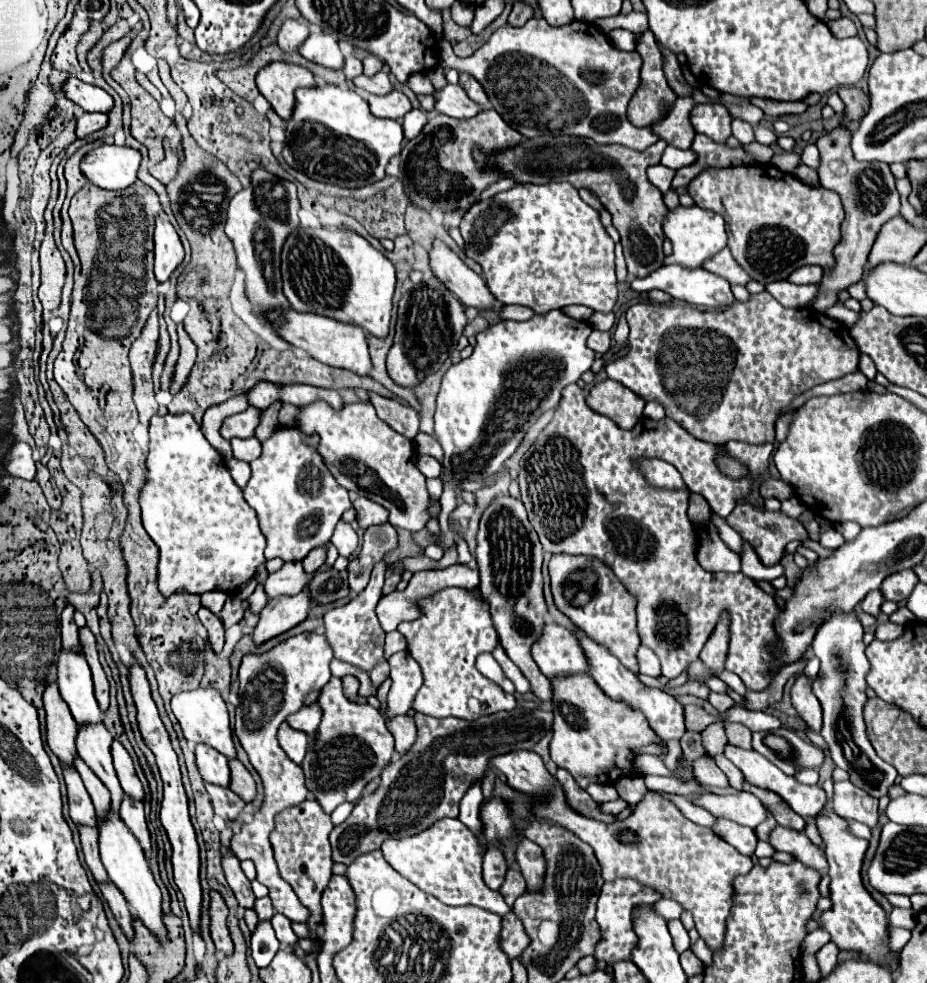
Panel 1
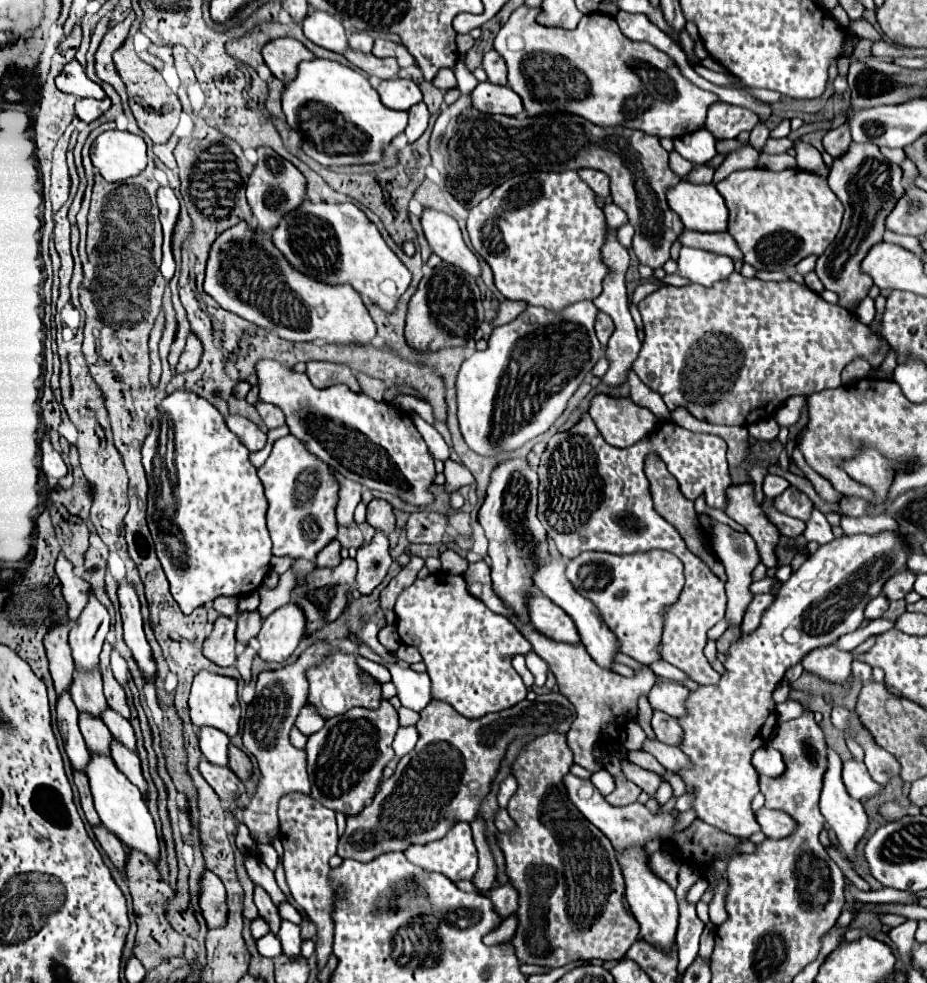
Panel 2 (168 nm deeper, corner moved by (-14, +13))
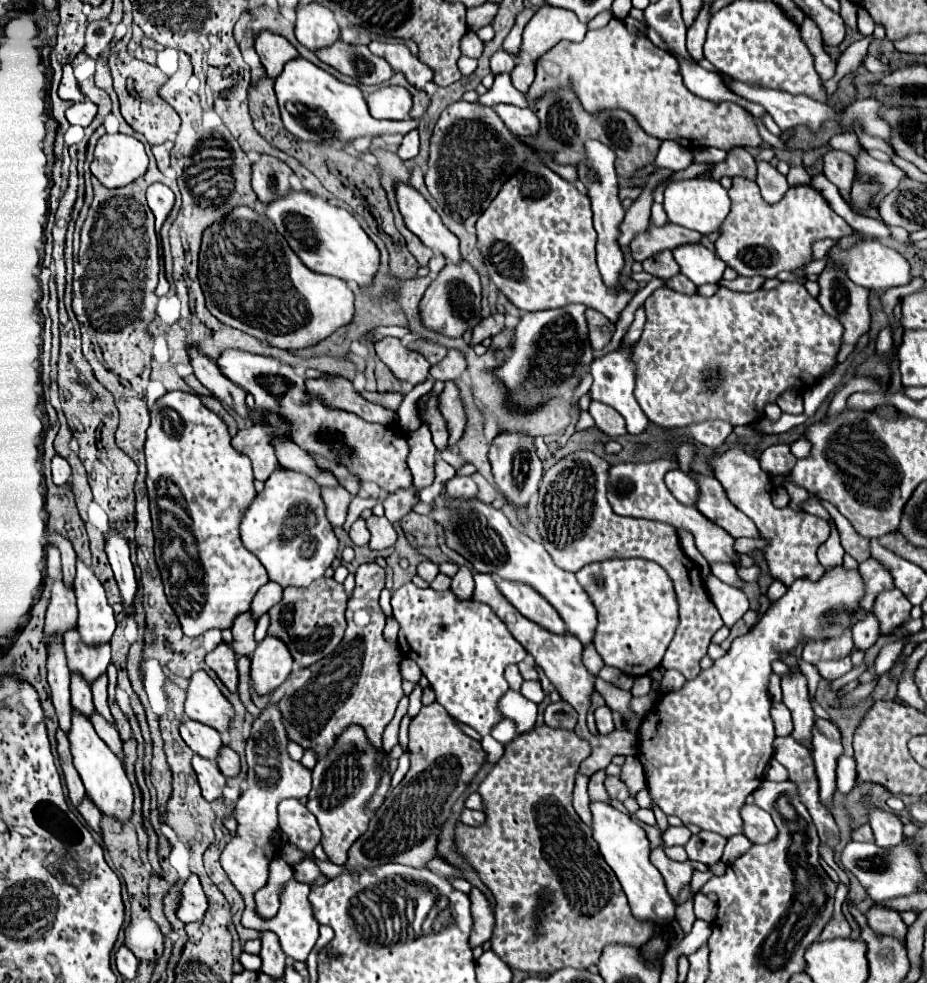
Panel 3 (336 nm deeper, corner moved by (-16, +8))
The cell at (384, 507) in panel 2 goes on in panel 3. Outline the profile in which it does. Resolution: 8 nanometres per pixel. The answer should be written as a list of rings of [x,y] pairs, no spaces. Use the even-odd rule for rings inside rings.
[[[370,516],[366,520],[366,528],[370,532],[370,542],[368,542],[370,550],[386,550],[396,542],[396,530],[384,516],[382,518]]]

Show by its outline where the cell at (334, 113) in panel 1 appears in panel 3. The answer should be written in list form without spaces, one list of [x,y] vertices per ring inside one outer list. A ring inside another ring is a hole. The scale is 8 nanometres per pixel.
[[[306,58],[290,60],[282,74],[276,78],[276,96],[278,106],[282,112],[282,120],[288,132],[292,132],[300,140],[312,142],[350,142],[358,136],[380,136],[386,132],[400,132],[408,134],[410,130],[418,128],[418,120],[376,120],[370,116],[366,100],[358,86],[344,84],[324,72],[322,68],[314,66]]]

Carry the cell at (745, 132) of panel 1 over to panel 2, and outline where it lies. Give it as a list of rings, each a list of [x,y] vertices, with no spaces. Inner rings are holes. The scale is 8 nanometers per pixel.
[[[758,121],[758,125],[756,125],[756,127],[752,129],[752,133],[750,133],[750,143],[752,143],[756,149],[760,149],[760,147],[766,143],[768,135],[770,135],[770,129],[766,127],[766,123],[764,123],[764,121]]]

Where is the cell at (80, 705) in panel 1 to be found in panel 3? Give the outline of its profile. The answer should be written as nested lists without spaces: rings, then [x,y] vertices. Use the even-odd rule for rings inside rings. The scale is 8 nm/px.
[[[78,558],[74,592],[78,600],[78,632],[86,644],[108,642],[114,634],[114,612],[106,602],[104,586],[94,572]]]

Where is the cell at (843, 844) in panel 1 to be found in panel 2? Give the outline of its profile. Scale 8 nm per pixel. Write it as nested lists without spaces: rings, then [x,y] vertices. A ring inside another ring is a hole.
[[[828,749],[828,769],[826,769],[826,775],[824,775],[824,789],[822,789],[822,795],[820,795],[820,811],[826,819],[826,823],[830,825],[830,829],[834,829],[842,851],[854,861],[856,859],[856,845],[864,837],[864,833],[868,831],[868,815],[864,811],[864,805],[856,799],[850,799],[850,795],[846,793],[840,771],[842,771],[842,761],[840,761],[838,753]]]

